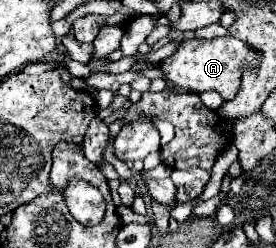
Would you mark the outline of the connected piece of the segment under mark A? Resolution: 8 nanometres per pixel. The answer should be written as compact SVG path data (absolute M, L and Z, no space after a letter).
M225 35L217 39L187 39L179 47L179 51L165 61L161 61L161 69L167 75L169 81L173 81L183 91L203 93L203 91L217 91L225 101L233 99L241 87L239 75L241 71L247 71L247 67L255 67L259 51L251 51L245 43L239 43L239 39Z

